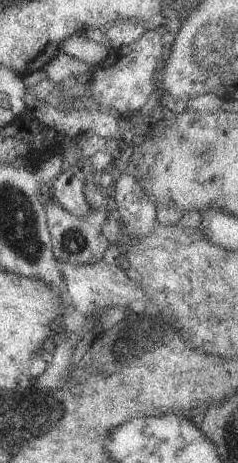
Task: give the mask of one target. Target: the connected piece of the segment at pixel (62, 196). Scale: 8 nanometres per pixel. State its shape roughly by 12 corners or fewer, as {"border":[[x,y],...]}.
{"border":[[60,173],[48,189],[75,217],[89,217],[84,180]]}

